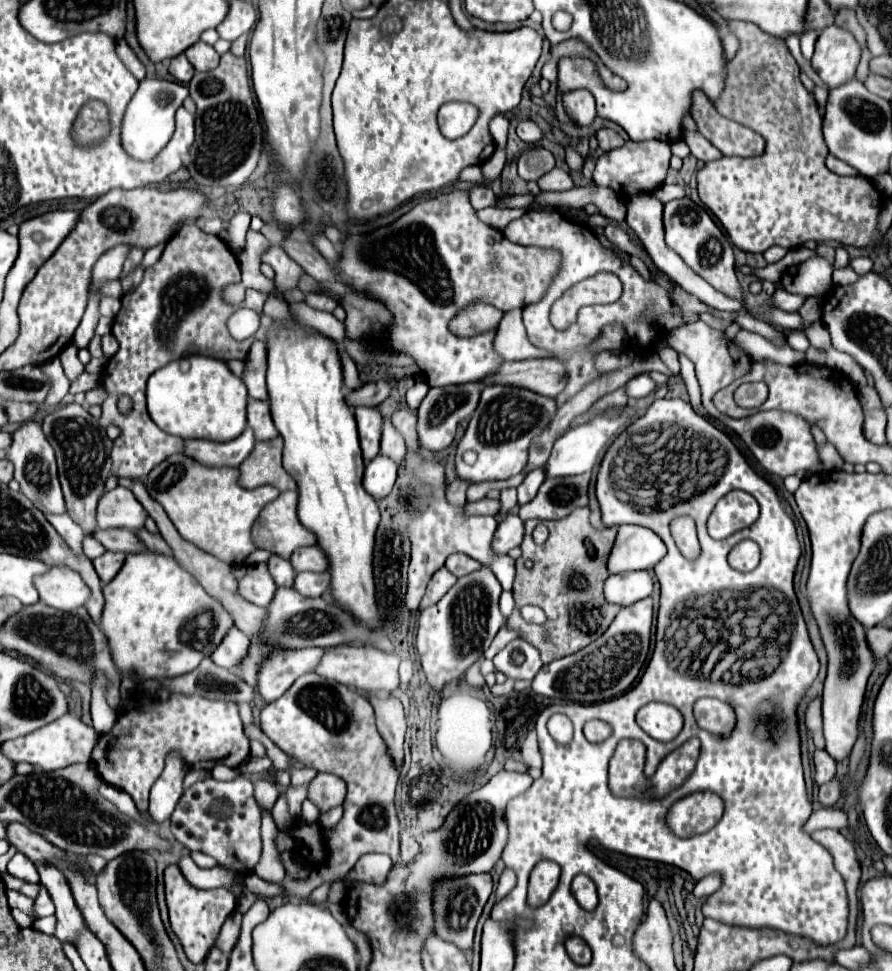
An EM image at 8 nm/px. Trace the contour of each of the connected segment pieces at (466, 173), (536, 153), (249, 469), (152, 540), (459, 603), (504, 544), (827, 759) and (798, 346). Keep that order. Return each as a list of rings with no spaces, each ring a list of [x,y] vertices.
[[[479,165],[467,166],[463,172],[461,172],[461,176],[459,176],[459,180],[463,180],[463,182],[469,182],[472,184],[476,184],[482,180],[481,168]]]
[[[531,148],[519,156],[519,176],[537,182],[547,170],[555,166],[555,158],[545,148]]]
[[[277,436],[267,442],[257,442],[251,456],[239,466],[241,478],[239,484],[243,488],[257,488],[271,484],[285,490],[297,490],[297,482],[287,474],[287,470],[281,464],[281,452],[283,452],[283,438]]]
[[[145,528],[135,530],[135,536],[139,536],[139,540],[151,550],[151,552],[161,552],[161,554],[173,554],[171,548],[167,546],[167,542],[161,538],[161,534],[151,534]]]
[[[483,566],[479,572],[459,578],[437,604],[419,614],[415,648],[427,682],[435,690],[441,690],[449,680],[459,678],[483,654],[483,644],[489,646],[495,638],[503,624],[503,616],[499,612],[499,594],[501,584],[493,572]]]
[[[507,514],[497,530],[495,530],[495,538],[493,538],[493,548],[501,554],[507,554],[511,548],[519,546],[523,540],[523,520],[517,514]]]
[[[815,750],[815,770],[817,770],[815,782],[819,786],[827,784],[835,776],[835,760],[825,750]]]
[[[793,332],[791,336],[787,336],[787,342],[789,342],[791,348],[795,348],[795,350],[799,350],[799,352],[805,352],[805,350],[809,348],[809,340],[807,340],[805,334],[801,334],[801,332]]]

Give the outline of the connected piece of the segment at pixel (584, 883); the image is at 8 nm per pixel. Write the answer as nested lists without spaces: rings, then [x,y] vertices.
[[[575,876],[575,898],[585,910],[595,910],[597,906],[597,890],[595,884],[587,876]]]

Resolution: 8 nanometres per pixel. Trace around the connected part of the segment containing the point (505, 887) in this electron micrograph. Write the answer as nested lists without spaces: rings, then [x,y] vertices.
[[[505,868],[503,874],[501,874],[501,878],[499,878],[499,886],[497,886],[497,890],[495,890],[497,902],[503,900],[503,896],[507,896],[507,894],[513,890],[513,886],[515,886],[515,874],[513,874],[509,868]]]

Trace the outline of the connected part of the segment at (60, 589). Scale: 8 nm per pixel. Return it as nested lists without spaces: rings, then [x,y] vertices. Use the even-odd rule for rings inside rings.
[[[53,566],[47,574],[37,576],[35,588],[47,606],[59,608],[61,612],[85,606],[91,596],[81,576],[67,566]]]

